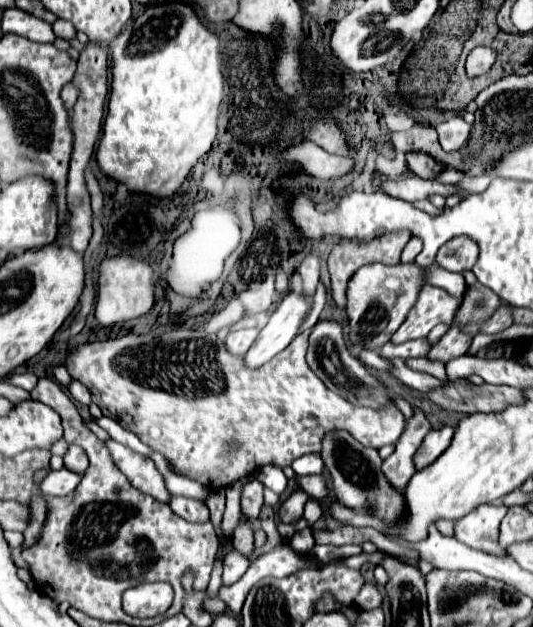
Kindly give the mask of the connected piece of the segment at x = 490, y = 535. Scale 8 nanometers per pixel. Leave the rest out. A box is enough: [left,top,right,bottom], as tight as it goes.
[456,503,508,557]

